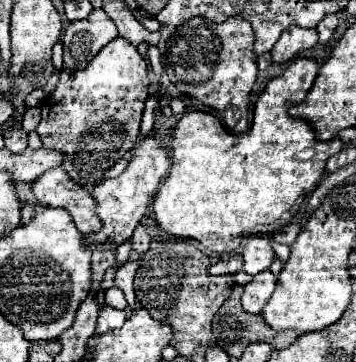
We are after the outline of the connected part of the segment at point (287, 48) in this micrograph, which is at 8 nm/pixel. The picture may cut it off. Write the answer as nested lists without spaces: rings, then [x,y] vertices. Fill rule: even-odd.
[[[289,27],[283,31],[279,41],[271,49],[271,57],[275,63],[291,61],[297,53],[313,47],[317,43],[317,31],[315,29],[303,29],[303,27]]]

